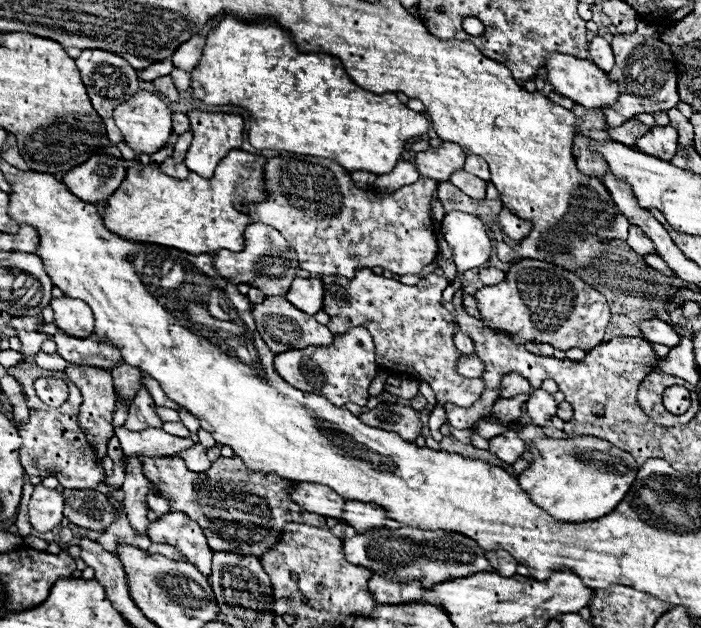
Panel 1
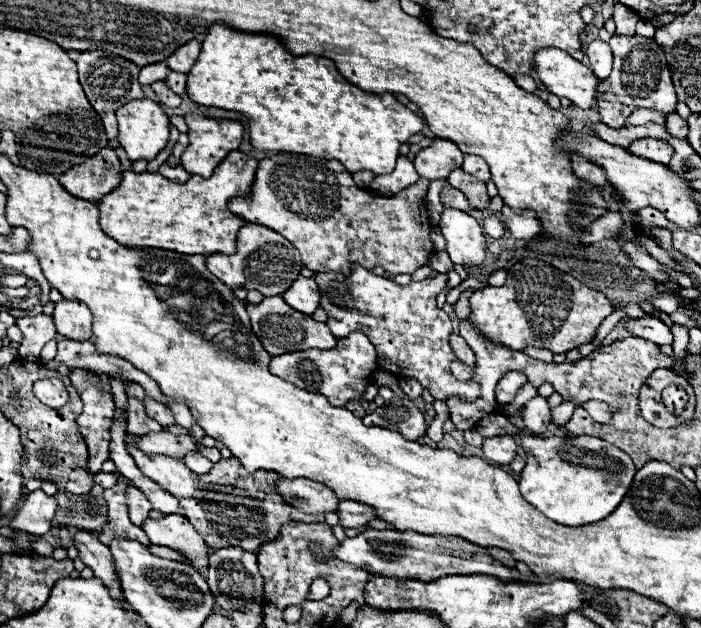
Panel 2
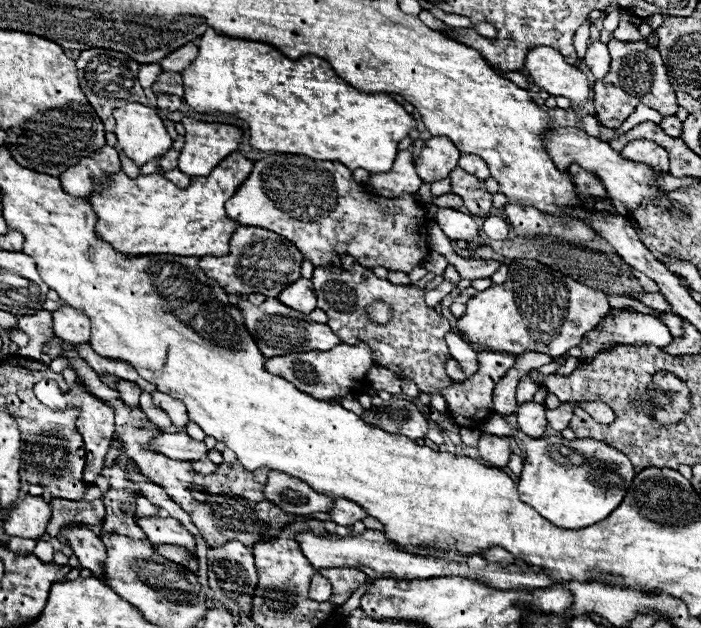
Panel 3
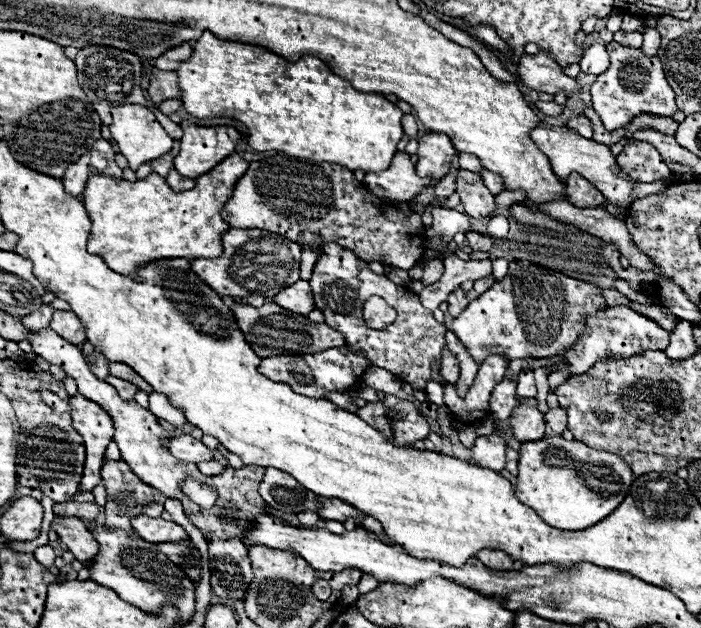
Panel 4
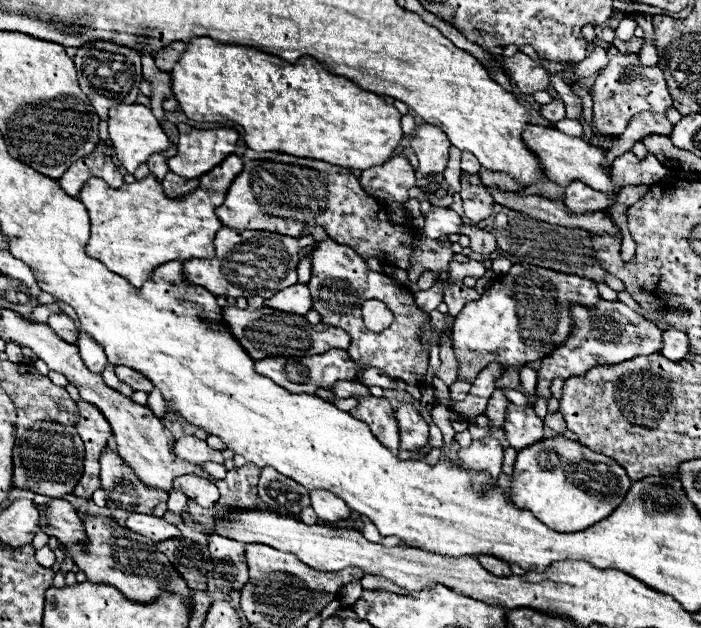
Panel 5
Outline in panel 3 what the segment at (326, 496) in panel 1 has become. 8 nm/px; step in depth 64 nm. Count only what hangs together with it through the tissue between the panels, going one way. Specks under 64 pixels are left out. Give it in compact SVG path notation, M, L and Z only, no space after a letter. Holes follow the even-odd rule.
M270 470L268 474L264 498L288 514L326 512L332 506L332 498L310 490L310 486L306 486L302 480L290 478L288 474L282 474L278 470Z

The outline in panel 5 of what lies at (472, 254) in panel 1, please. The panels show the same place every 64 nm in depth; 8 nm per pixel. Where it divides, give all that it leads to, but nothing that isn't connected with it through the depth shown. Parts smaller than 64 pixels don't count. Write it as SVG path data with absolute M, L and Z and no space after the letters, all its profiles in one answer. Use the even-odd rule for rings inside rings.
M432 206L424 214L424 222L426 222L424 234L434 240L442 240L448 234L456 234L458 228L462 226L462 218L454 210L440 206Z

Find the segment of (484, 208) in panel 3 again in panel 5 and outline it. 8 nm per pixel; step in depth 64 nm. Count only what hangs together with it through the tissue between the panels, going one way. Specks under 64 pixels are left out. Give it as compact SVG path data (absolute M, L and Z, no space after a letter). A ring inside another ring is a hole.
M462 174L460 182L462 182L460 196L462 196L462 202L464 202L464 214L466 214L466 218L470 218L474 222L486 220L492 214L494 202L492 202L488 190L482 186L480 176Z

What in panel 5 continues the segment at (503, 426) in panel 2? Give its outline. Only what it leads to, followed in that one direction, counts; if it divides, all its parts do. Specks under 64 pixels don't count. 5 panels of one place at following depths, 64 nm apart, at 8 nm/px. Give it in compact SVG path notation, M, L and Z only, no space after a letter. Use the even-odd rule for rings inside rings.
M558 435L518 452L508 498L516 508L530 510L556 532L582 532L612 514L622 504L630 486L630 478L612 458Z

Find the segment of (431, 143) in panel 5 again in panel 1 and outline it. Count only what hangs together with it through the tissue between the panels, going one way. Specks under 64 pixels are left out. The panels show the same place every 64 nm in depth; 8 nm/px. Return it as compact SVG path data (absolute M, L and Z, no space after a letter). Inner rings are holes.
M442 142L438 148L428 148L416 154L416 168L420 176L436 182L446 182L454 170L462 170L466 154L454 142Z

